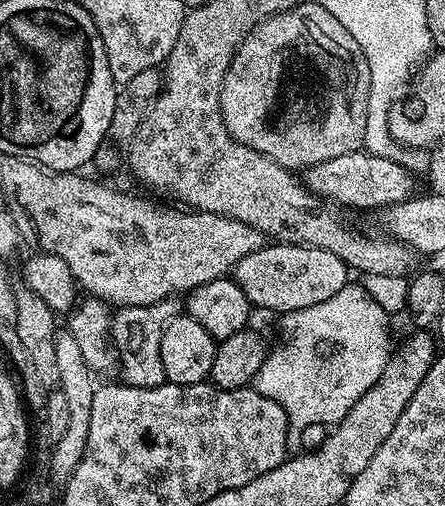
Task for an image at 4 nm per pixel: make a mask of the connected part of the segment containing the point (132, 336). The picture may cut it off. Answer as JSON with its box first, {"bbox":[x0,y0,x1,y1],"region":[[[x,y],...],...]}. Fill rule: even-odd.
{"bbox":[110,297,180,387],"region":[[[171,297],[156,305],[119,307],[110,324],[110,338],[117,362],[122,363],[121,382],[128,387],[159,387],[167,382],[164,361],[160,361],[160,337],[162,328],[179,314],[180,303]]]}

